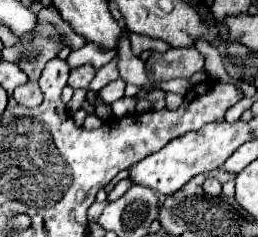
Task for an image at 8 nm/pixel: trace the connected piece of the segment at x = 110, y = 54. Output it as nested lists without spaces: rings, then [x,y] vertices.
[[[84,44],[80,50],[72,50],[68,56],[68,64],[70,68],[74,66],[82,66],[82,64],[92,64],[94,68],[102,68],[104,64],[108,64],[112,58],[116,56],[116,48],[106,50],[98,44]]]

